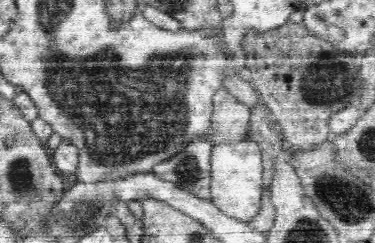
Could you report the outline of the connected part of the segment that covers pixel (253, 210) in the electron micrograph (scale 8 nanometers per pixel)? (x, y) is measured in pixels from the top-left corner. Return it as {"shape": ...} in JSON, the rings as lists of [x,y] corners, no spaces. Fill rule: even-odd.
{"shape":[[[256,142],[218,143],[210,155],[210,191],[214,203],[224,215],[248,223],[260,213],[263,199],[263,153]]]}

